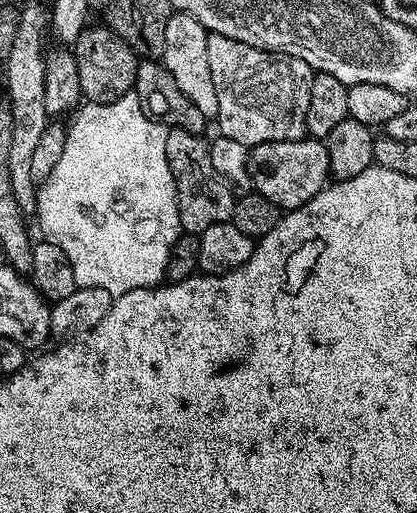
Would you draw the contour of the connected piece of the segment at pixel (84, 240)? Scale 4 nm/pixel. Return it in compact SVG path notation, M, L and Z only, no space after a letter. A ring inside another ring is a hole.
M130 91L119 99L115 99L106 105L94 105L85 103L76 110L73 126L68 126L63 143L63 153L55 164L45 181L40 182L37 193L37 211L35 220L41 224L44 240L58 244L64 254L71 261L71 268L75 273L75 283L78 287L99 287L107 291L114 299L121 297L127 291L136 289L151 289L166 280L165 268L169 262L169 256L173 250L173 244L180 241L183 236L181 220L179 219L179 207L177 206L177 188L175 179L171 175L171 167L167 163L167 129L157 121L152 121L141 109L141 104L136 92Z

